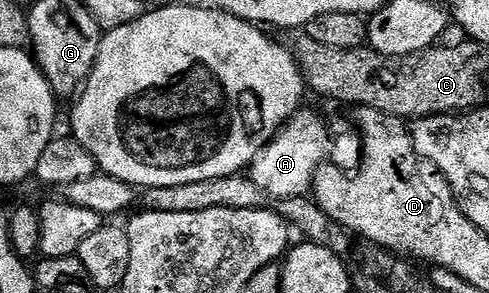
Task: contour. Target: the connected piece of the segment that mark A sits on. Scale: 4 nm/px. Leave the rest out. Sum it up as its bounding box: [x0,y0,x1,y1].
[250,110,362,201]

